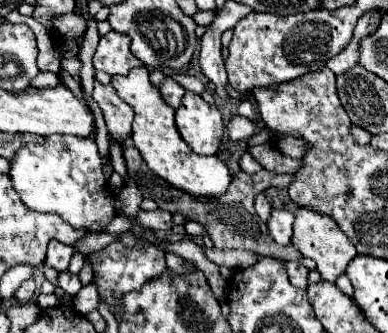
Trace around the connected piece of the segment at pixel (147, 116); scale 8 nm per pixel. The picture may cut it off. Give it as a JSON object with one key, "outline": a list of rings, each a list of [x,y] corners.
{"outline":[[[135,67],[129,75],[113,77],[113,87],[117,89],[119,97],[127,101],[135,109],[135,121],[133,121],[133,141],[139,149],[141,157],[145,159],[147,167],[171,183],[173,187],[189,193],[193,199],[209,199],[219,197],[227,191],[231,183],[231,175],[227,165],[217,157],[203,157],[189,149],[189,145],[181,139],[177,127],[175,127],[175,111],[163,103],[163,97],[159,95],[159,89],[151,85],[149,81],[149,69],[147,67]]]}

